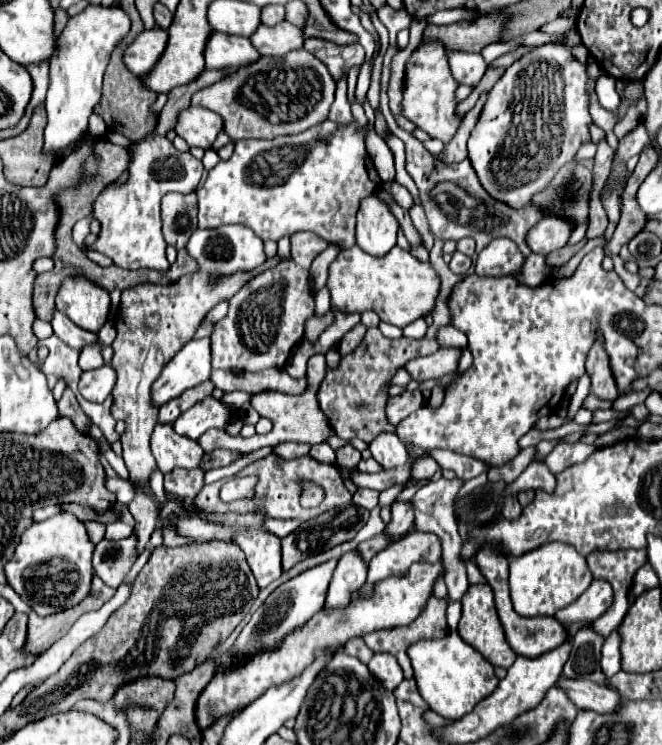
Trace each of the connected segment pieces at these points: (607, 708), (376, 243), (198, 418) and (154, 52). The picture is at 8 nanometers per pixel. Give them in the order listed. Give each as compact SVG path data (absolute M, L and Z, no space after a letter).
M561 678L557 686L565 686L565 690L569 690L569 698L579 710L593 710L597 714L613 714L621 706L621 696L607 686L581 682L581 680L569 680L569 678Z
M375 194L365 198L357 212L357 244L371 256L385 256L397 244L399 224L389 206Z
M207 396L205 400L197 402L197 406L181 414L181 418L177 418L173 428L181 436L197 440L201 434L205 434L211 428L225 428L235 416L237 416L235 410L227 408L213 396Z
M161 28L143 30L127 46L127 50L123 54L123 62L135 76L143 76L155 66L155 62L163 54L165 46L167 46L167 32L165 30L161 30Z

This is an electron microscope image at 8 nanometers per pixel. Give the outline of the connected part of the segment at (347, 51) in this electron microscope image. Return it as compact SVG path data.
M309 38L305 40L303 48L315 54L329 68L329 74L333 76L335 82L347 76L353 66L363 66L365 62L365 50L359 44L339 46L333 42L319 40L319 38Z

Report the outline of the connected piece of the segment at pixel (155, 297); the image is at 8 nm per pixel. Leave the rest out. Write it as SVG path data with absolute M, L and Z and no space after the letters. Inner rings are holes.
M279 256L267 258L255 270L223 276L215 284L211 282L213 274L195 272L195 274L185 274L183 278L179 278L175 284L169 286L139 284L127 288L121 294L121 306L115 322L117 338L111 344L115 352L111 366L117 372L117 384L113 388L115 400L113 400L111 414L113 418L123 420L127 426L121 436L121 442L123 442L123 460L129 468L131 482L149 486L149 476L155 470L155 458L149 450L149 438L153 426L157 424L157 408L149 398L151 384L157 380L165 364L181 350L181 346L185 346L193 338L203 316L211 308L215 308L223 300L229 300L233 294L237 294L237 290L241 290L241 286L245 286L257 274L275 268L279 262L281 262Z

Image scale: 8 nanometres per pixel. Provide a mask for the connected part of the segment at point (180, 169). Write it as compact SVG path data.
M151 130L141 142L129 148L129 178L123 184L109 184L101 190L101 194L93 200L93 216L101 222L101 232L97 240L89 246L89 250L101 252L109 256L119 268L137 270L137 268L155 268L165 272L169 262L165 258L165 240L161 234L159 206L161 198L167 192L189 194L197 188L203 164L193 158L189 152L179 152L173 142L165 136L159 136Z

